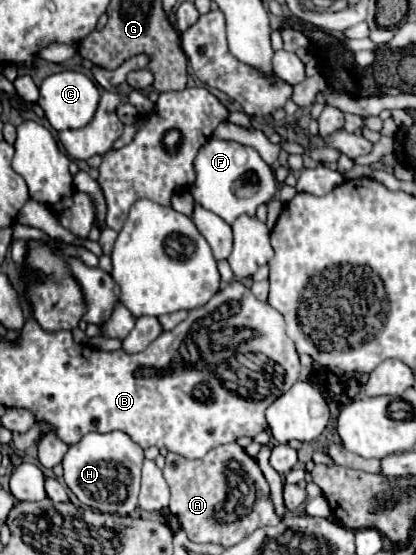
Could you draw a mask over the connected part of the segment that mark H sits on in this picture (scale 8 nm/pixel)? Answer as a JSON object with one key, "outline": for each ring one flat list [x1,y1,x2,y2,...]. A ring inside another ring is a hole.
{"outline":[[123,431,111,433,87,433,77,445,71,445,65,459,65,483,77,495,83,505,93,509,129,515,137,507,139,481,141,481,141,465,143,465,143,449,129,439]]}

